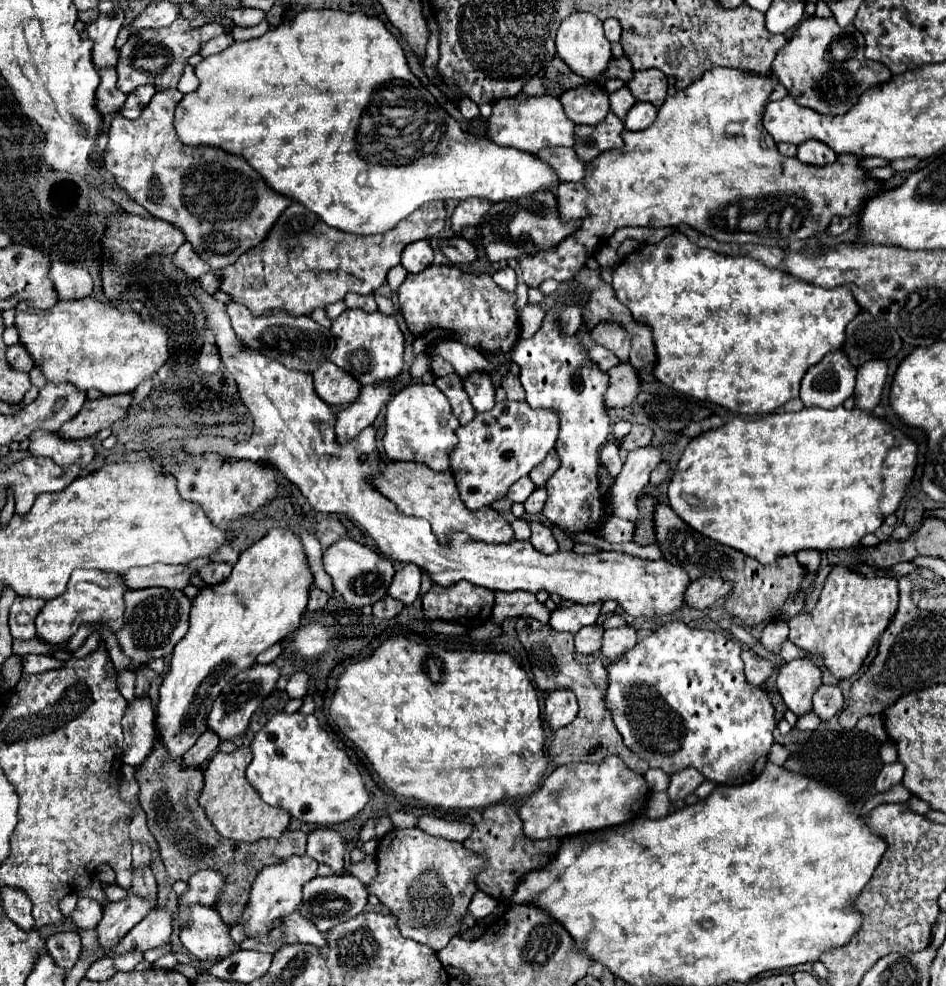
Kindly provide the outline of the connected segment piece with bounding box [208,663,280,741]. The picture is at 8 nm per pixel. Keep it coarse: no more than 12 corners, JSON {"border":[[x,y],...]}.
{"border":[[252,665],[214,699],[208,727],[222,741],[248,729],[280,669]]}

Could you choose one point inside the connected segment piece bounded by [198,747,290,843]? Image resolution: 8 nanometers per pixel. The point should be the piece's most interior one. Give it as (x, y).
(237, 812)

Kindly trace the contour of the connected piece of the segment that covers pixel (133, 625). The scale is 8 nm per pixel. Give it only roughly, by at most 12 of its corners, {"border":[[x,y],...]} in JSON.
{"border":[[174,589],[124,595],[116,633],[134,661],[166,657],[188,631],[190,599]]}

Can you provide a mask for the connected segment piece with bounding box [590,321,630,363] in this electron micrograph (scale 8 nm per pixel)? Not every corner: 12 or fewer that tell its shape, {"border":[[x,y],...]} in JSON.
{"border":[[600,323],[590,333],[596,345],[628,361],[630,335],[616,323]]}

